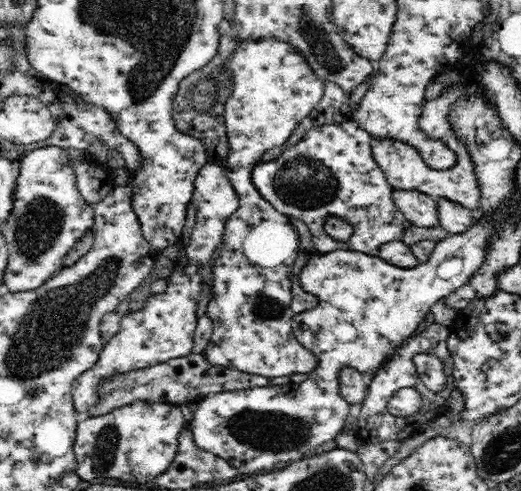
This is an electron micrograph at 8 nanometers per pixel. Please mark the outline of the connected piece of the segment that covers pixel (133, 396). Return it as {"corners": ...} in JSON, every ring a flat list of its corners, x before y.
{"corners":[[191,352,185,357,171,359,153,367,115,375,113,379,101,379,101,385,97,387,99,401,93,407,89,407,87,412,89,417,97,417,113,411,115,407,123,407,124,404,133,403,139,399,176,405,194,403,199,397,207,397,212,394,273,385,269,381,269,377,251,375,235,368,213,365,207,362,203,354]]}

